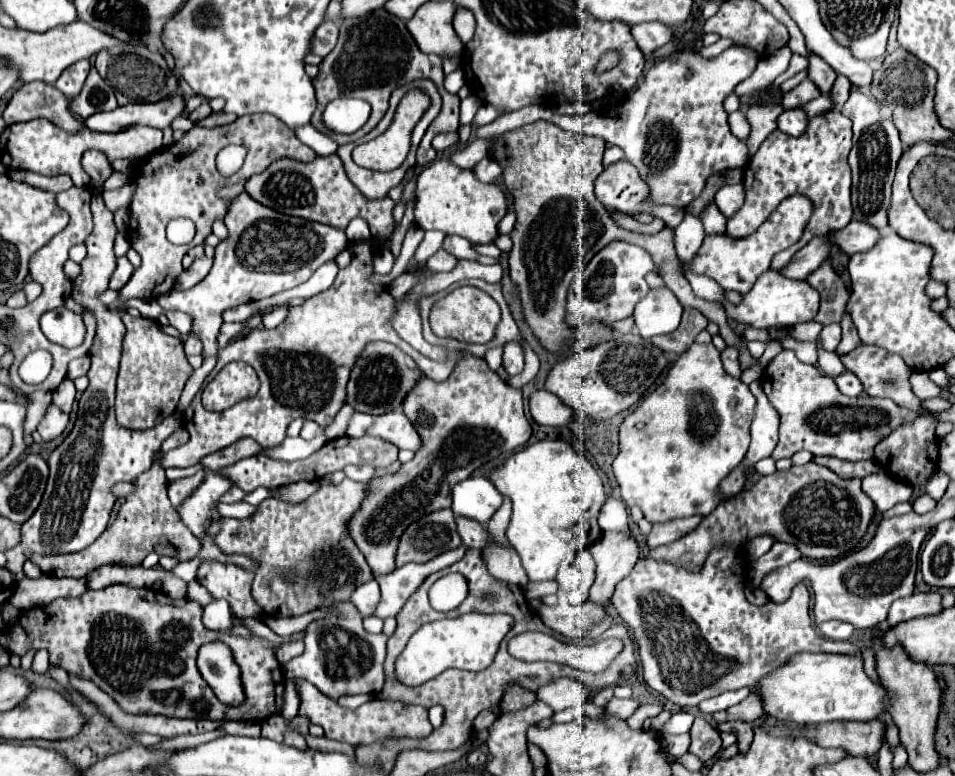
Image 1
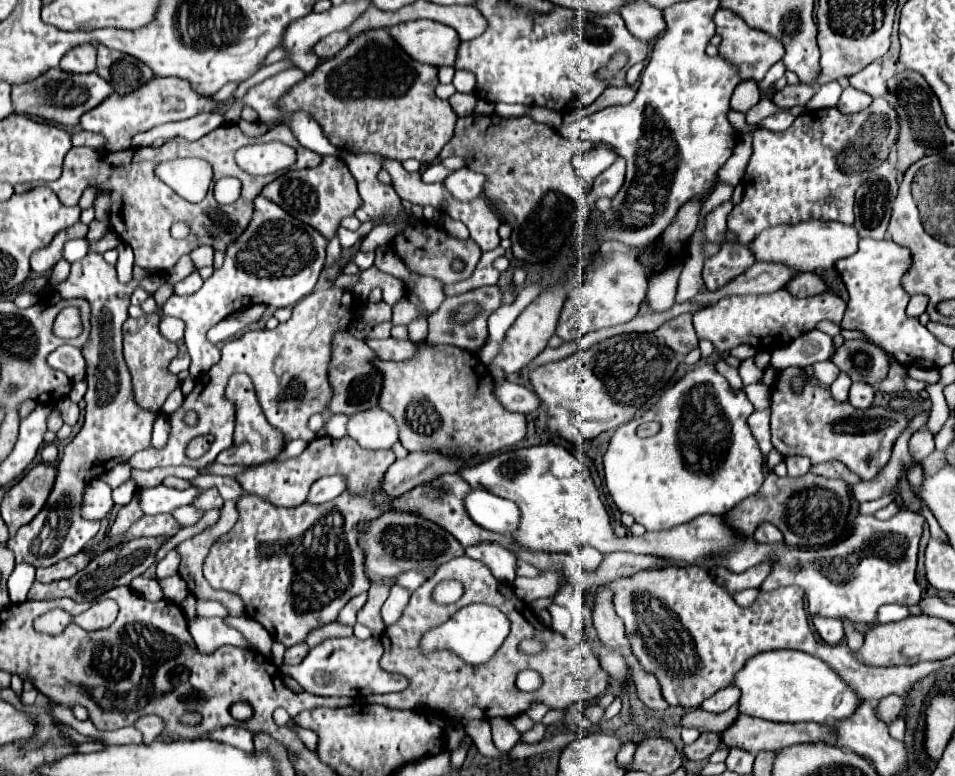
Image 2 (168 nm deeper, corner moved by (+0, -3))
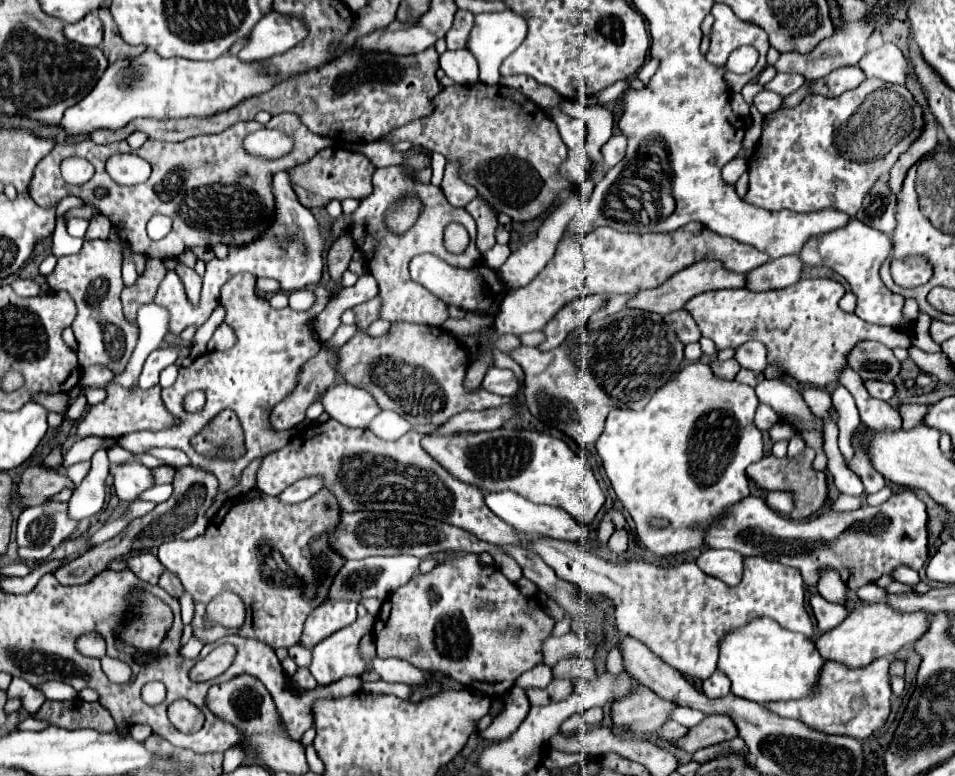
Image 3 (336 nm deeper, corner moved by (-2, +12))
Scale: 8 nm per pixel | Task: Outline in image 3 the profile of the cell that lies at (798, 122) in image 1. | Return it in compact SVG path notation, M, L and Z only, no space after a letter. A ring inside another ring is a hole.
M763 90L757 98L755 98L755 106L761 114L771 114L771 112L777 112L781 106L783 106L783 96L775 94L775 92L769 92L769 90Z

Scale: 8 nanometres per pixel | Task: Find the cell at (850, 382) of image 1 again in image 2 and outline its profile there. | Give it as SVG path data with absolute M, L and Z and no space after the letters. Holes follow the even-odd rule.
M853 383L849 391L849 403L855 409L869 409L875 401L875 389L867 383Z

